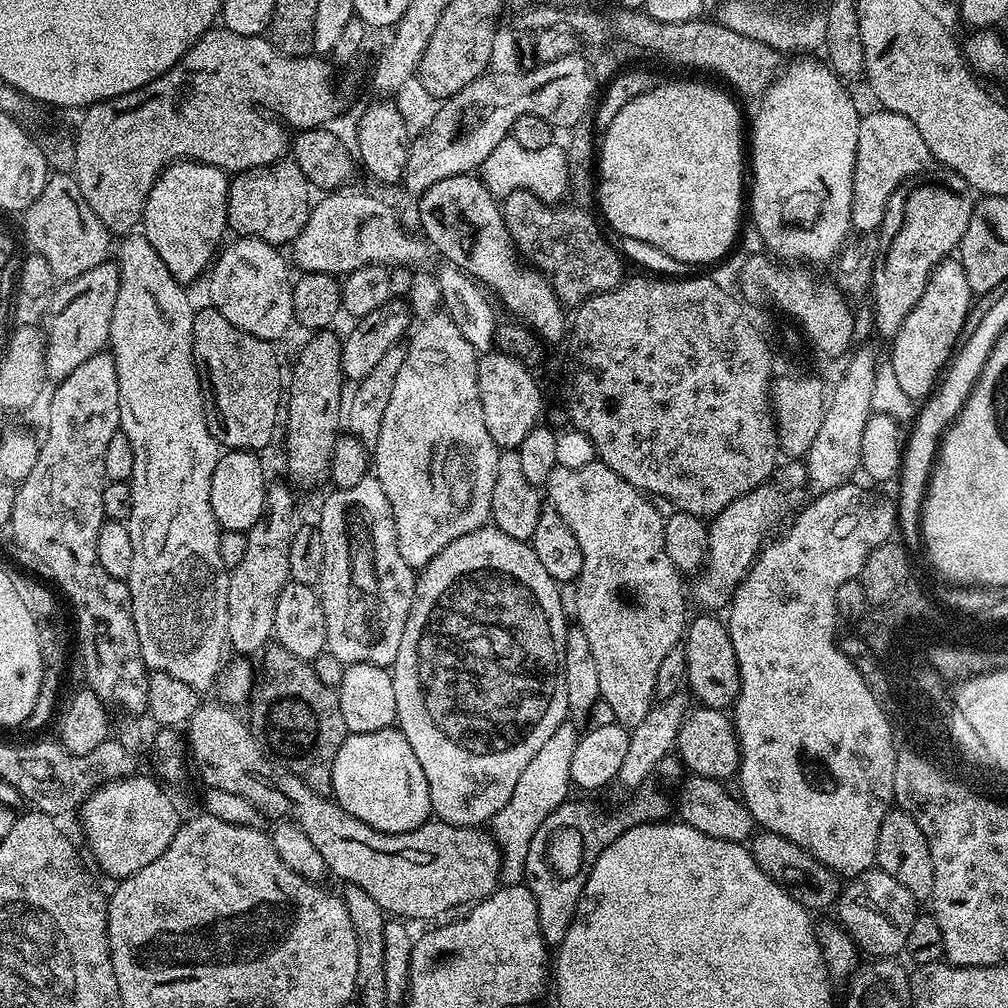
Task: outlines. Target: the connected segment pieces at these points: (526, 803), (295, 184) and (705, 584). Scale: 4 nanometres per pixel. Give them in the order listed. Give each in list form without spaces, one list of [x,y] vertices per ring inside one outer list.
[[[565,722],[558,726],[558,730],[554,730],[554,734],[550,734],[542,750],[538,750],[538,754],[530,758],[526,770],[522,770],[522,778],[518,778],[518,786],[514,786],[514,794],[510,794],[510,802],[506,802],[506,806],[502,806],[502,810],[490,821],[491,831],[500,846],[502,876],[508,884],[523,881],[526,850],[530,850],[530,838],[534,838],[534,830],[538,830],[538,826],[569,799],[568,788],[572,784],[570,758],[574,758],[574,746],[578,739],[575,727],[575,723]]]
[[[285,158],[261,168],[237,172],[228,186],[228,226],[237,237],[253,236],[267,244],[291,245],[306,226],[310,185],[295,160]]]
[[[760,485],[754,491],[740,496],[711,519],[704,563],[706,579],[698,581],[694,590],[697,600],[710,607],[707,609],[718,612],[720,608],[725,609],[729,605],[739,583],[761,551],[768,530],[783,514],[784,496],[770,485]]]

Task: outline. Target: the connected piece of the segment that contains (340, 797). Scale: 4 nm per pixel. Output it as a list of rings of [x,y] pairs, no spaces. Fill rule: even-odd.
[[[393,726],[373,732],[353,732],[334,758],[331,795],[354,818],[383,832],[409,832],[428,823],[432,812],[426,774],[410,750],[410,742]]]

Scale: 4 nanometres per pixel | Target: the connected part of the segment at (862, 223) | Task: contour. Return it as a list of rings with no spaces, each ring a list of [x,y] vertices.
[[[875,111],[869,116],[868,113],[861,115],[858,126],[858,150],[852,187],[852,227],[857,233],[876,232],[884,223],[892,195],[901,191],[905,182],[916,178],[911,176],[918,175],[930,164],[926,142],[922,142],[922,134],[918,134],[918,126],[914,126],[910,118],[893,112]]]

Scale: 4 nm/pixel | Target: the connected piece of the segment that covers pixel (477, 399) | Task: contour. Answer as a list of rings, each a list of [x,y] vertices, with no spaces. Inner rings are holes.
[[[446,314],[428,317],[411,333],[407,341],[406,362],[402,362],[402,370],[394,382],[394,390],[390,394],[390,403],[386,405],[386,414],[382,418],[382,430],[378,434],[378,442],[374,445],[374,475],[382,482],[382,490],[386,490],[386,498],[390,498],[390,510],[394,510],[394,526],[398,538],[398,554],[411,568],[421,569],[427,566],[437,554],[454,538],[462,538],[462,534],[470,534],[474,530],[485,527],[492,514],[492,495],[494,494],[494,478],[498,470],[498,458],[501,449],[496,447],[494,438],[490,438],[490,430],[486,430],[486,418],[482,418],[482,398],[478,394],[478,354],[466,338],[462,338],[462,330]]]

